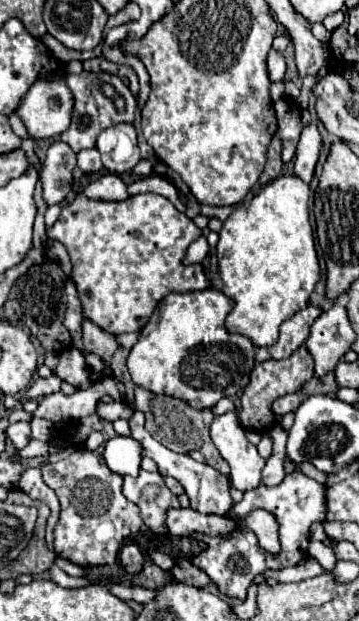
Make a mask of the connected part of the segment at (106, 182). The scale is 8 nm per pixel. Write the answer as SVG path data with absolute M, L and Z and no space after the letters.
M105 175L97 179L85 189L85 195L93 201L125 201L129 197L125 183L117 175Z

